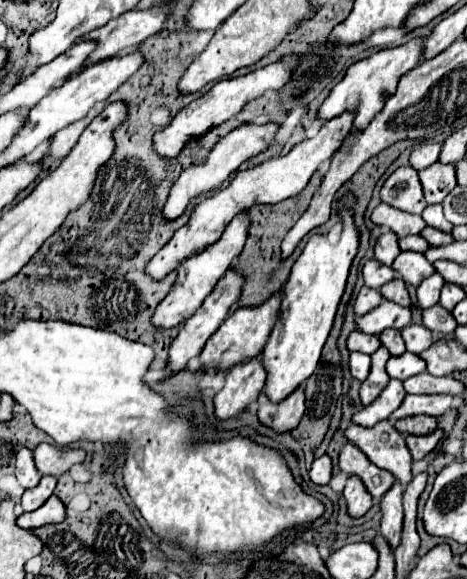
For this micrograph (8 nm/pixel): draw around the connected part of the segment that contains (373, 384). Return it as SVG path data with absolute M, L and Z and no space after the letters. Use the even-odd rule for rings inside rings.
M381 346L371 354L371 372L359 390L359 400L365 406L373 402L373 398L377 398L377 394L381 394L383 386L389 382L389 376L385 374L385 362L389 360L389 356L391 354L385 350L385 346Z

